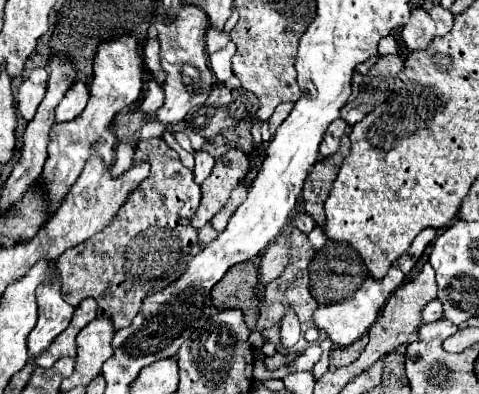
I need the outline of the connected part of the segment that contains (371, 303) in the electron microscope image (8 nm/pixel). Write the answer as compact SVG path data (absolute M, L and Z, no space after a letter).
M392 266L382 280L366 278L366 282L358 288L358 292L350 300L344 300L344 302L338 302L338 304L330 304L330 306L320 306L316 310L316 314L314 314L314 324L320 330L324 330L334 344L350 346L352 342L356 342L358 338L362 338L368 332L368 328L376 322L378 312L382 310L382 306L388 302L392 292L402 282L404 282L404 274L402 274L402 270L398 266Z

